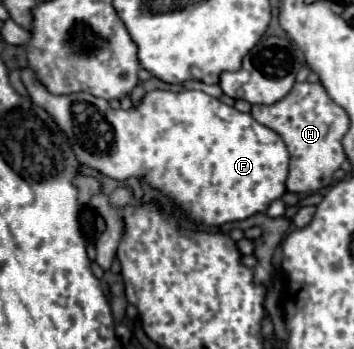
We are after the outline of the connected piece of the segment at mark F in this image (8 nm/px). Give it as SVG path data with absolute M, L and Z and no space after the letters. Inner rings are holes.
M32 68L22 70L22 82L32 102L42 106L66 134L80 164L96 168L114 180L128 180L130 176L144 178L156 190L164 192L176 204L180 204L184 212L196 222L222 226L226 222L246 220L254 214L266 212L270 202L282 198L282 194L286 192L284 182L288 176L288 150L282 138L274 130L258 124L250 114L242 114L204 92L152 90L144 96L138 108L124 112L112 110L106 100L94 98L88 92L64 96L50 94L46 86L36 78Z

